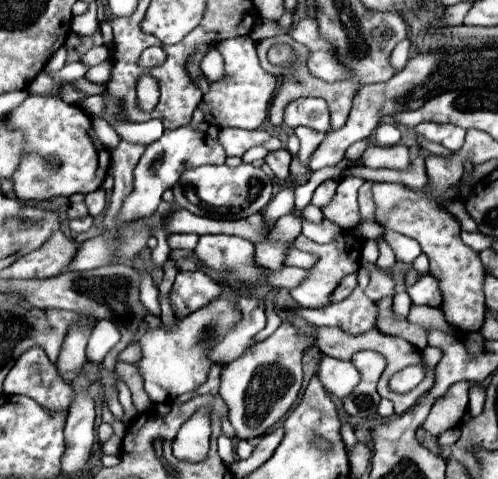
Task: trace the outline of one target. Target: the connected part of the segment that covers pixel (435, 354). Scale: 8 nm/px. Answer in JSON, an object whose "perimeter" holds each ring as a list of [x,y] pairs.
{"perimeter":[[[427,346],[423,350],[423,360],[425,360],[425,366],[435,366],[438,364],[439,360],[441,360],[441,356],[443,356],[443,352],[439,350],[437,347]]]}

